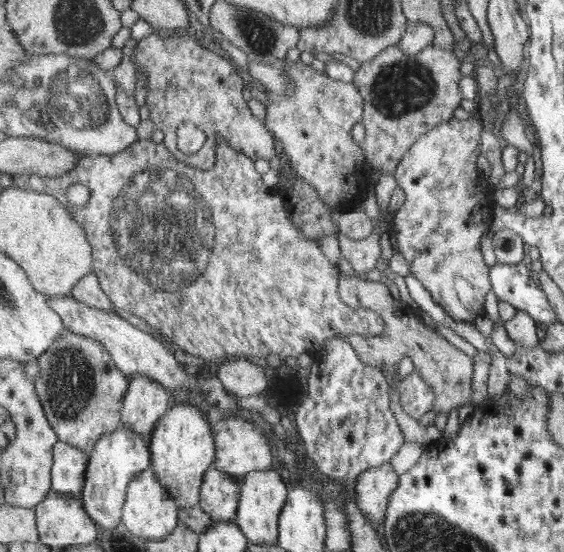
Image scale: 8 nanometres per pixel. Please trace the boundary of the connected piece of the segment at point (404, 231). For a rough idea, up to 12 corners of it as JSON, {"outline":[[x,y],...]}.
{"outline":[[476,116],[423,134],[395,175],[389,234],[471,325],[492,290]]}

